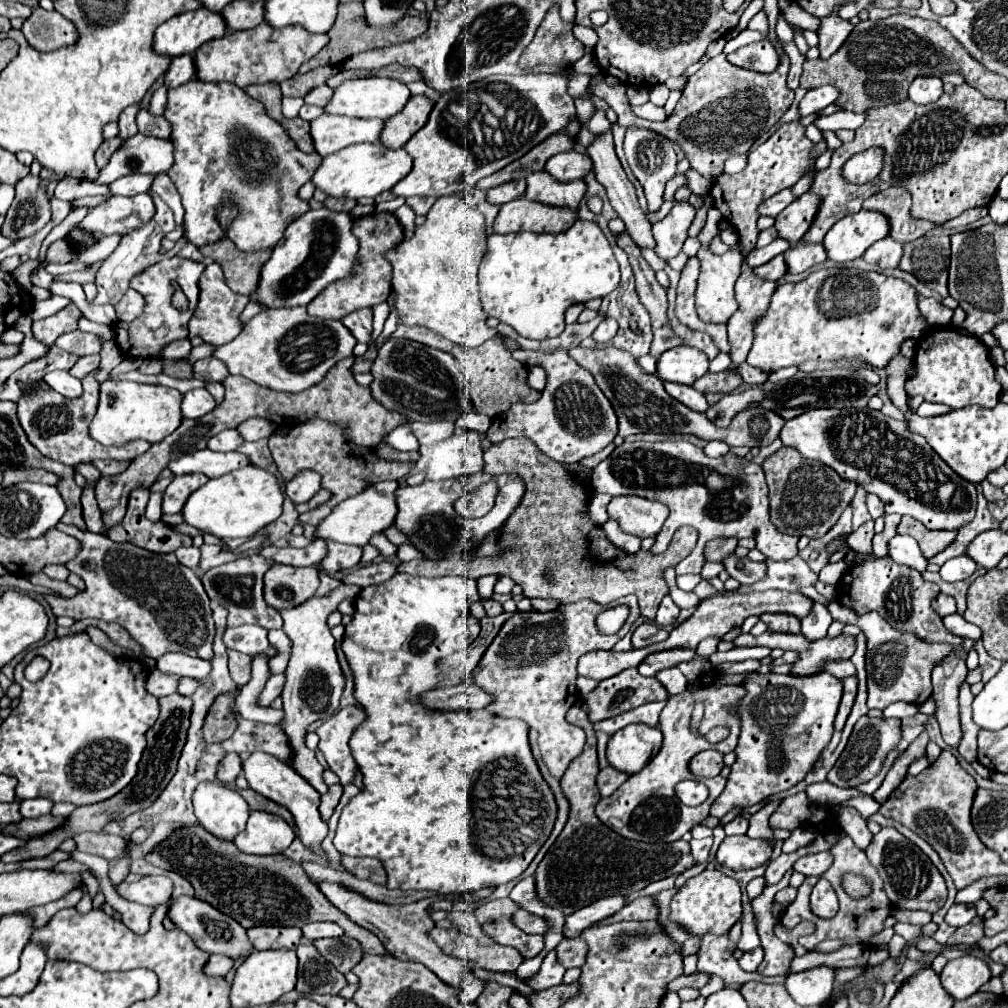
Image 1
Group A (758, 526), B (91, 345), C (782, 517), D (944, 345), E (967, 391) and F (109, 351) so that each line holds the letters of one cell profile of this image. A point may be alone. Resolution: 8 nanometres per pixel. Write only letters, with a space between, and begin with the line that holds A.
A
B
C
D E
F

